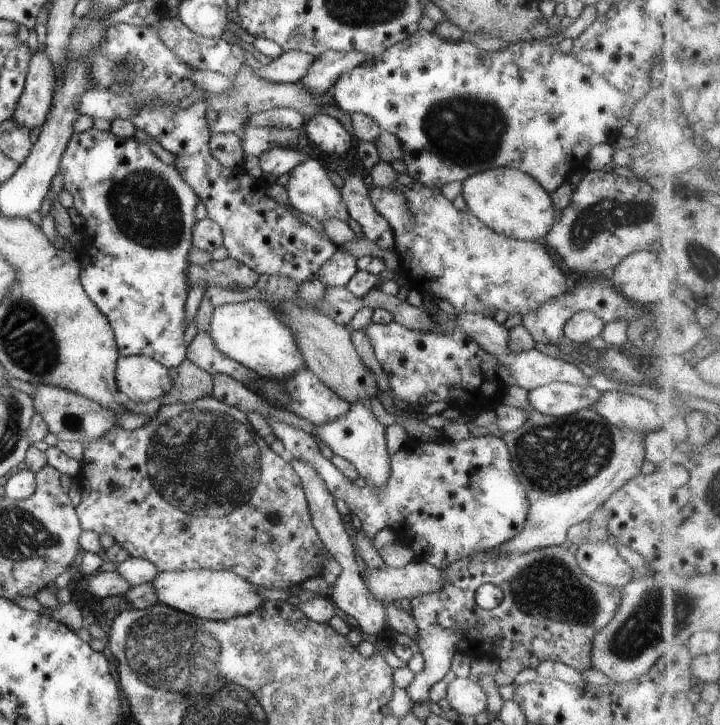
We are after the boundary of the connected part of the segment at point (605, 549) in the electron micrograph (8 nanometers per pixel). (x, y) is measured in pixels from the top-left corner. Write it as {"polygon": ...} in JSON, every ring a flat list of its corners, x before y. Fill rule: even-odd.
{"polygon":[[612,540,604,544,602,542,580,544,575,559,580,570,588,578,619,590,636,576,634,569,618,554]]}

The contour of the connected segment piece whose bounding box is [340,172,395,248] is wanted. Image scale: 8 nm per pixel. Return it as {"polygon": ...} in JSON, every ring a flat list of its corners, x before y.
{"polygon":[[359,173,344,180,340,192,351,218,360,224,364,238,384,246,395,248,395,236,388,220,374,208,364,178]]}

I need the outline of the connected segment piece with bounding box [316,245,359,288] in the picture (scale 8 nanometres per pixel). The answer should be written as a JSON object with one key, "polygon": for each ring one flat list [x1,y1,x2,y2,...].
{"polygon":[[337,246,338,250,334,252,332,258,328,258,328,262,324,262,320,266,316,277,326,288,330,286,346,286,346,283,358,272,358,266,356,266,356,256,348,254,348,252,342,252,344,248]]}

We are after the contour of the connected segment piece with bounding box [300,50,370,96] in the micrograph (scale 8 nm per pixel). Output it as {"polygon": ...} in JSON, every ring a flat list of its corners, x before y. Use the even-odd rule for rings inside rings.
{"polygon":[[327,50,314,58,308,68,308,74,300,80,300,84,304,86,304,90,320,96,330,91,338,78,354,68,365,65,369,58,368,54,360,50,350,52]]}

